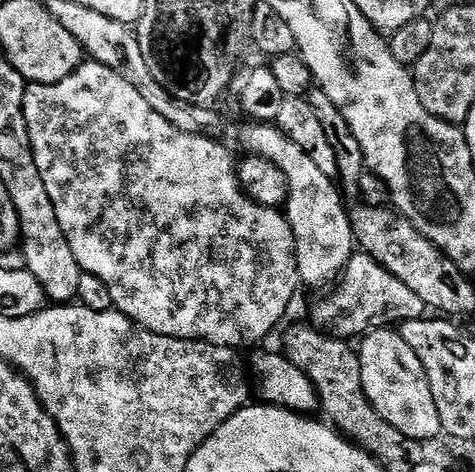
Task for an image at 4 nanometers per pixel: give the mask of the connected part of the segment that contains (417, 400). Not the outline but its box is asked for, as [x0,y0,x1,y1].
[358,330,441,441]

